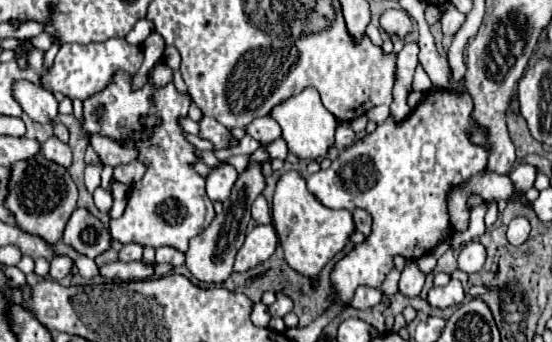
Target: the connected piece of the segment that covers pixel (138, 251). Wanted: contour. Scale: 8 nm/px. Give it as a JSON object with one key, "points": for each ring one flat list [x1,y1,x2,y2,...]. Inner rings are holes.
{"points":[[135,242,121,246,119,250,119,260,121,262,131,262,131,260,139,260,143,256,143,246,137,246]]}

